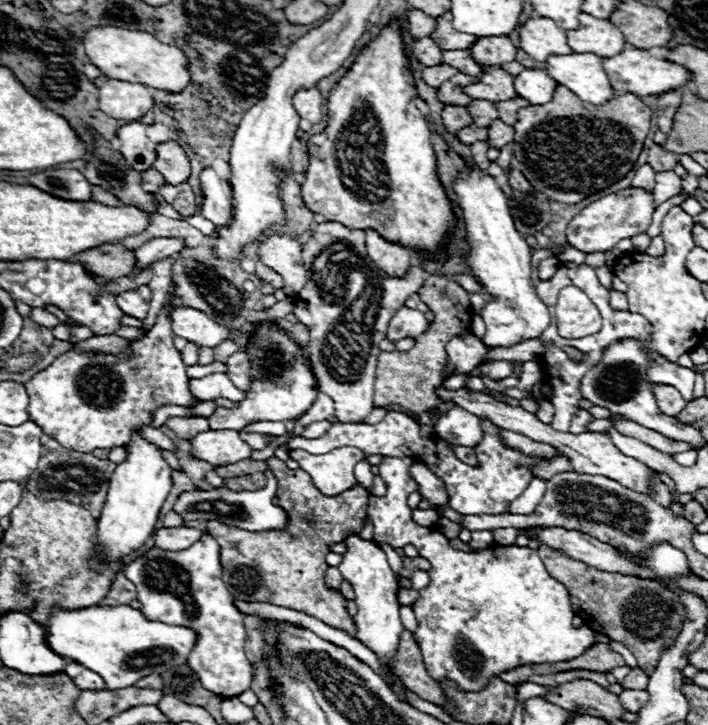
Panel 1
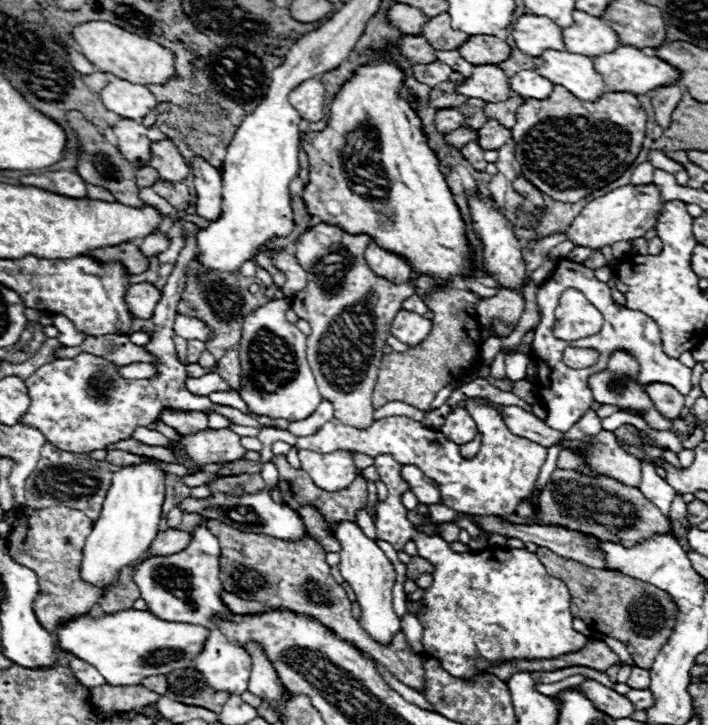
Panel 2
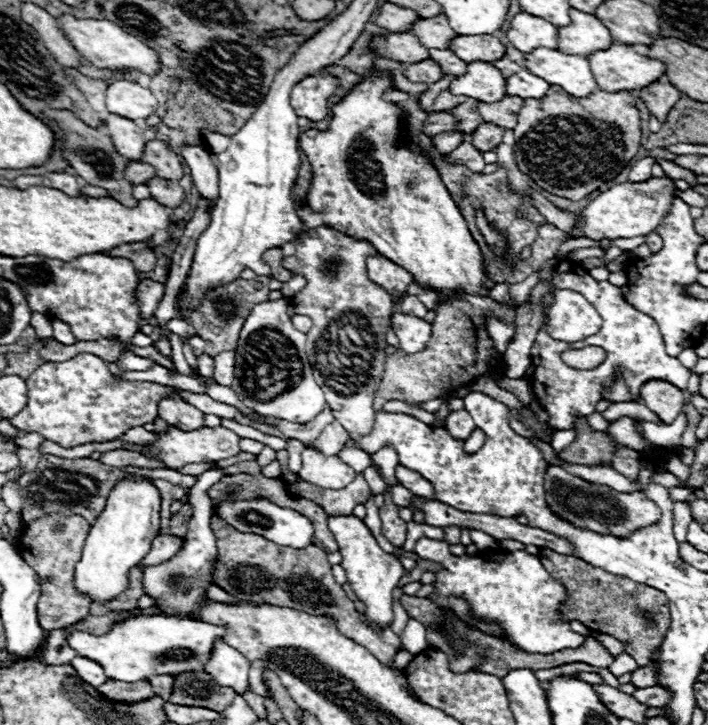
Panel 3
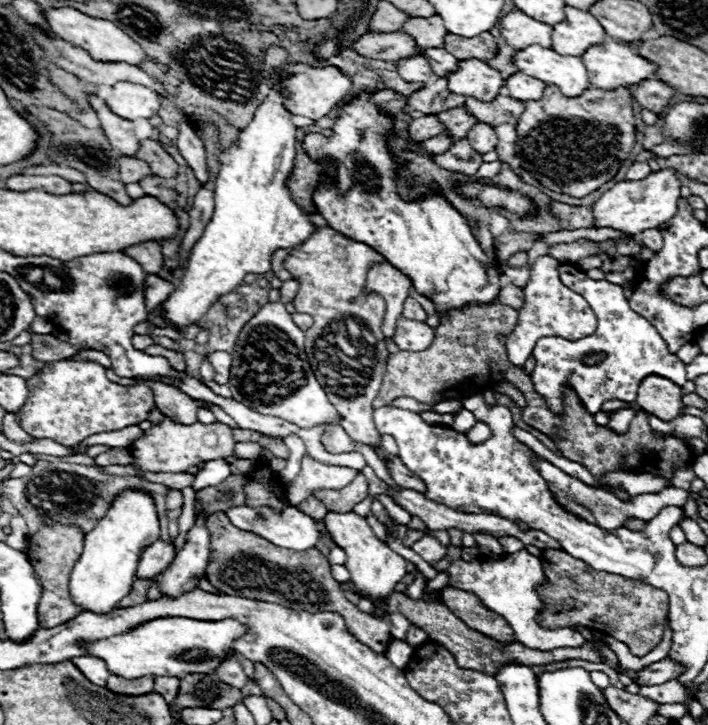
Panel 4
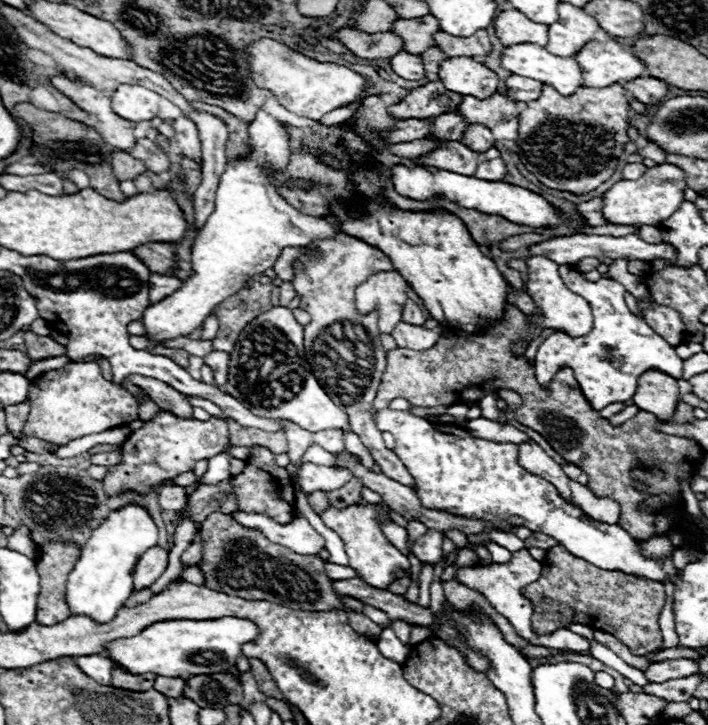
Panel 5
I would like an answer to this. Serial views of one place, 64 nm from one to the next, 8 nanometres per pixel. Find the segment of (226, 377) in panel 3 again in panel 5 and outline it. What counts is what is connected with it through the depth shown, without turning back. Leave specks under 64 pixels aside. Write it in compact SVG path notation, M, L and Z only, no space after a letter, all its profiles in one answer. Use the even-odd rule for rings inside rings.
M210 352L204 356L204 364L212 368L214 372L214 384L226 384L228 380L228 362L230 362L230 354L226 352Z

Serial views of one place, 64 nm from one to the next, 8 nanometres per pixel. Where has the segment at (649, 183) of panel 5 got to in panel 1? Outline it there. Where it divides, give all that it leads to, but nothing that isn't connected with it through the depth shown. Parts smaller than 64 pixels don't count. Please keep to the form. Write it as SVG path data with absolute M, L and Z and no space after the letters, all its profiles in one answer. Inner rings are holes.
M626 188L614 194L608 194L592 204L588 204L580 214L576 214L568 228L566 240L582 252L606 252L612 250L622 238L632 238L648 230L654 214L654 194L642 188Z

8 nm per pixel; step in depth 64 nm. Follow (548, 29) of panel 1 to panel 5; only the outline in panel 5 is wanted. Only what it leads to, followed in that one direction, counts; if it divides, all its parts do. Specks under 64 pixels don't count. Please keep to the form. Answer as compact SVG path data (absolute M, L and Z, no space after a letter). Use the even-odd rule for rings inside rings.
M514 8L502 10L496 16L494 32L502 44L534 42L538 46L544 46L548 42L548 26L528 20L522 12L518 12Z

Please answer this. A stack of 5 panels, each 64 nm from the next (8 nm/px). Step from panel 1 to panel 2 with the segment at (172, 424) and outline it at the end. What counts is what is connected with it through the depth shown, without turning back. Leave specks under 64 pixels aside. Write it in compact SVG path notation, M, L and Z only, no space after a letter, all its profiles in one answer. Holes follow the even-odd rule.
M162 408L160 420L172 426L178 434L194 434L198 430L208 428L208 416L204 412L190 412L190 410L176 410L176 408Z

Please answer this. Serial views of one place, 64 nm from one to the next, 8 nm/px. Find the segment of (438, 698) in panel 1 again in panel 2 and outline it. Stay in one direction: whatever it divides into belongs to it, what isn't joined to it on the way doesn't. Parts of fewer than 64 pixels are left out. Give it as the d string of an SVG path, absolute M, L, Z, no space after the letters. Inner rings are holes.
M208 520L208 528L220 542L220 580L226 592L236 594L242 600L256 600L266 606L286 608L318 618L340 638L352 642L360 650L366 650L400 682L420 692L424 672L420 654L410 650L402 632L394 634L394 640L388 646L382 646L374 642L374 638L366 636L366 630L360 628L358 620L352 616L352 602L348 600L344 588L334 582L330 566L326 564L326 552L316 540L308 536L300 542L282 542L266 534L232 534L232 528L218 520Z

